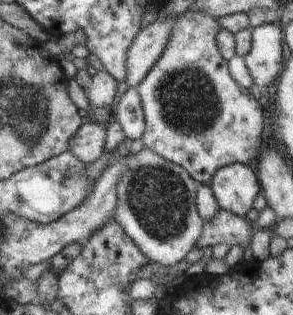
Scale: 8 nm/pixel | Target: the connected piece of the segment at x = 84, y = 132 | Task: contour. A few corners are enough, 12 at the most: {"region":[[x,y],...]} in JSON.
{"region":[[85,123],[68,150],[85,164],[105,151],[105,125]]}

